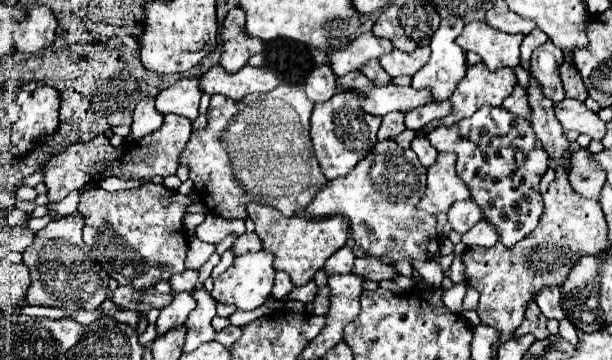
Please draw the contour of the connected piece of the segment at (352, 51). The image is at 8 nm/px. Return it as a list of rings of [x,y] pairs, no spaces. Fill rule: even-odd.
[[[372,32],[356,36],[346,48],[330,54],[330,68],[334,76],[344,76],[352,70],[360,70],[362,64],[370,58],[380,58],[386,52],[392,52],[394,46],[390,40],[374,36]]]

